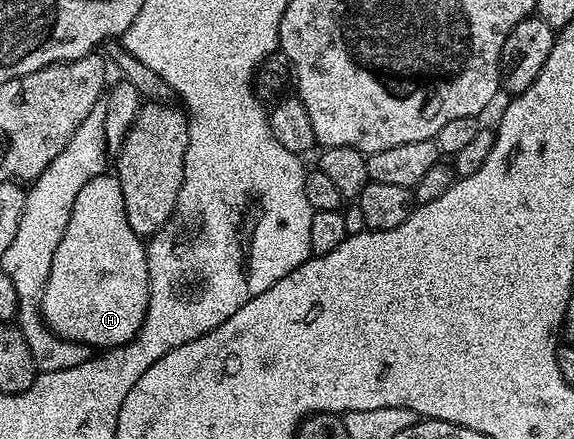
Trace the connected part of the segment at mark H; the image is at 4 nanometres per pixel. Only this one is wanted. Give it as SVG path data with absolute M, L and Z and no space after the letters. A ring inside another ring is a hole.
M107 178L89 181L89 185L85 185L81 193L77 193L65 237L61 245L57 245L57 253L53 253L49 281L41 300L42 319L54 335L69 342L84 343L92 349L120 347L128 343L145 321L151 296L151 278L144 240L133 233L133 229L129 229L129 217L125 217L125 193L121 193L118 178Z

